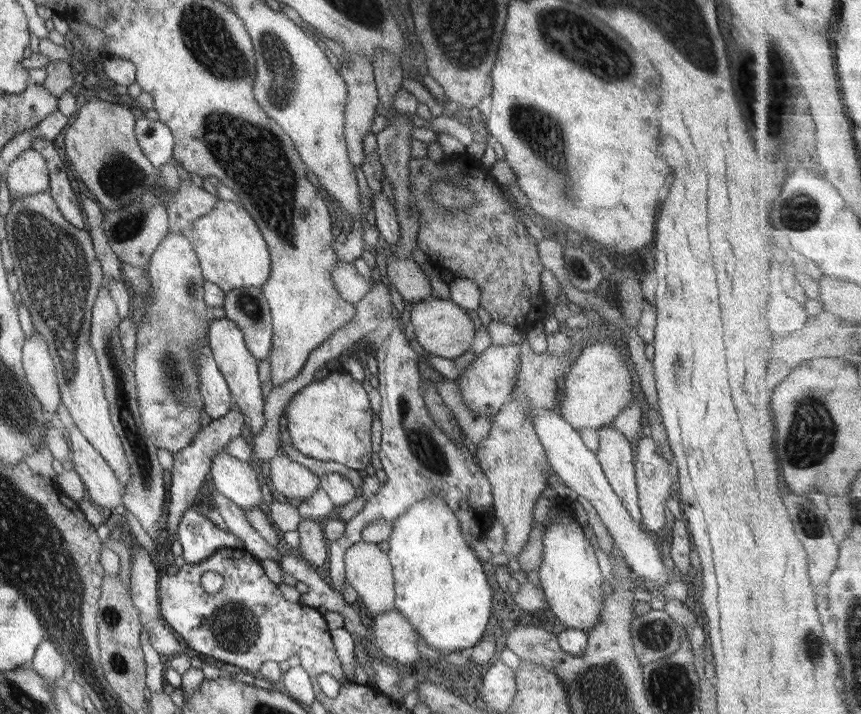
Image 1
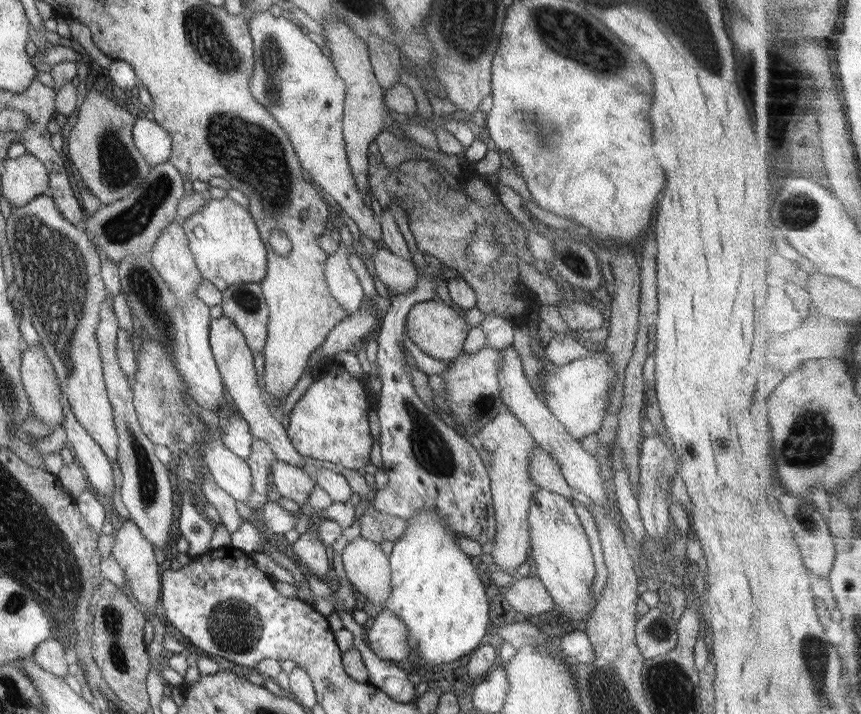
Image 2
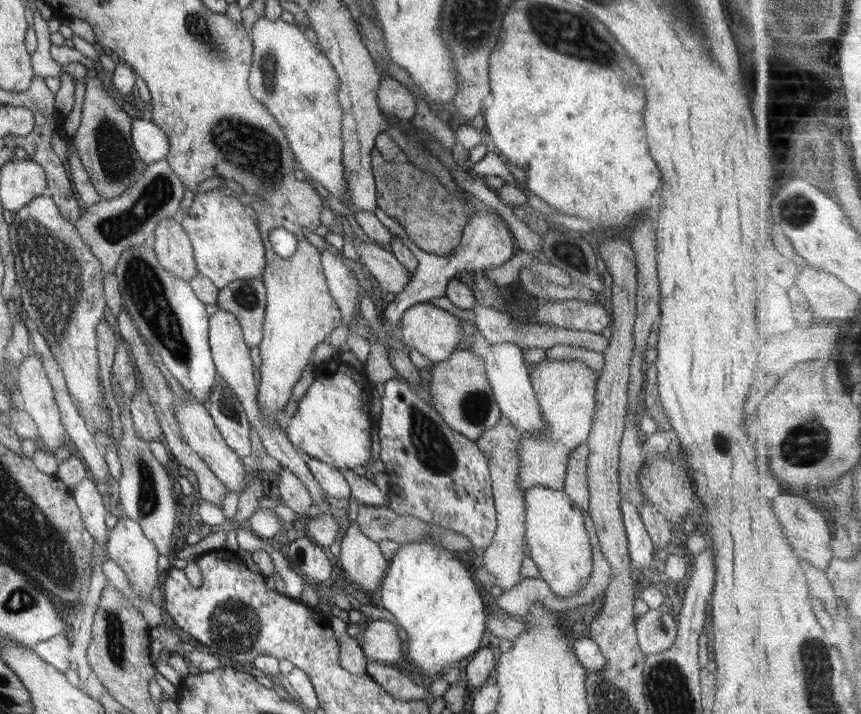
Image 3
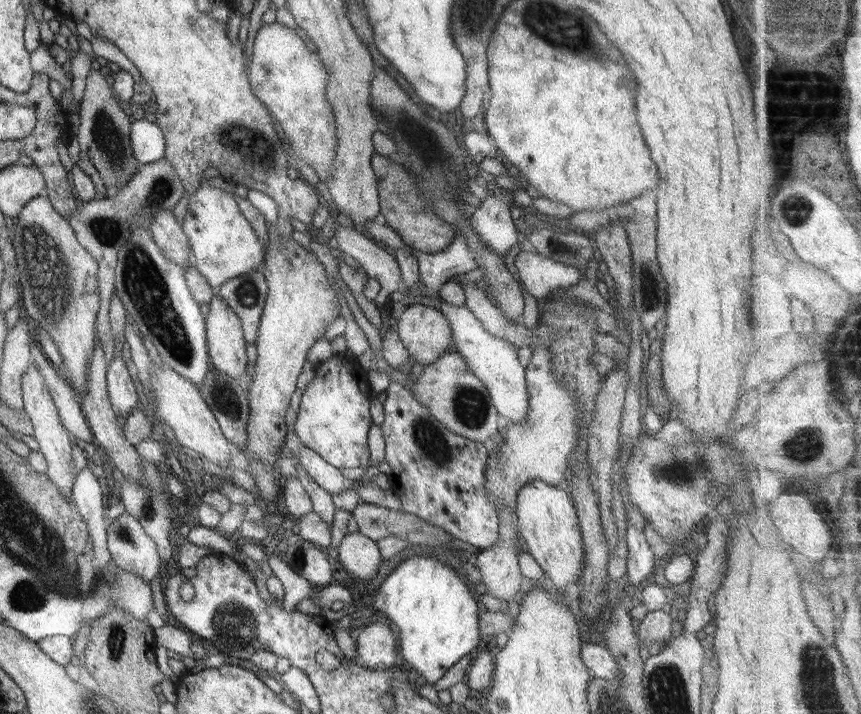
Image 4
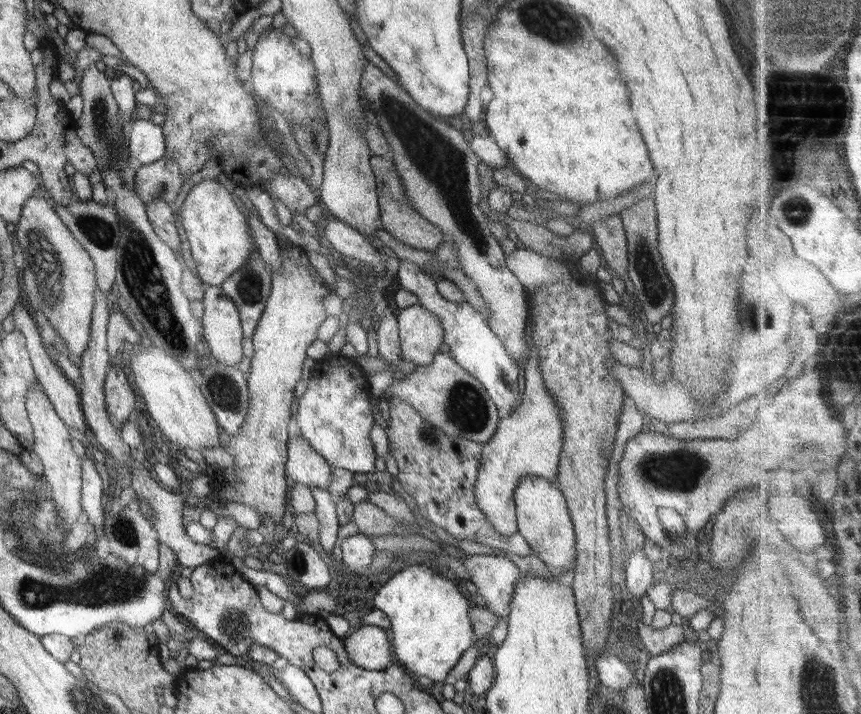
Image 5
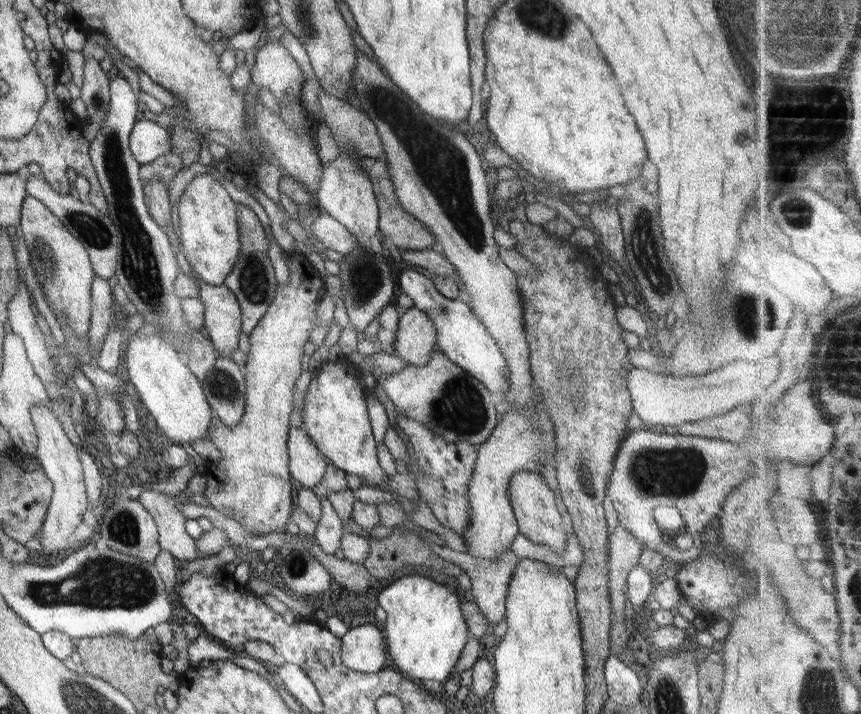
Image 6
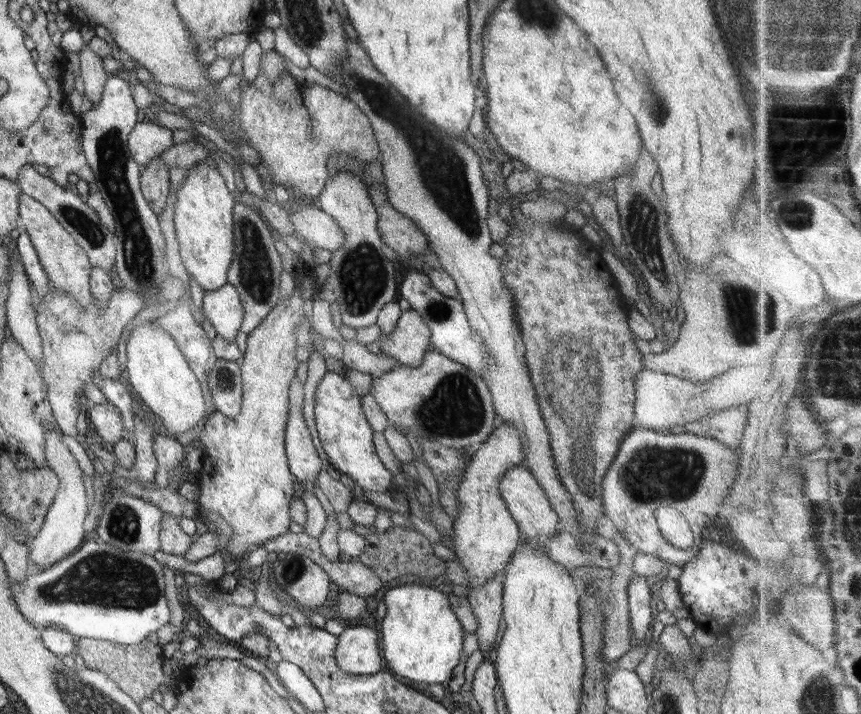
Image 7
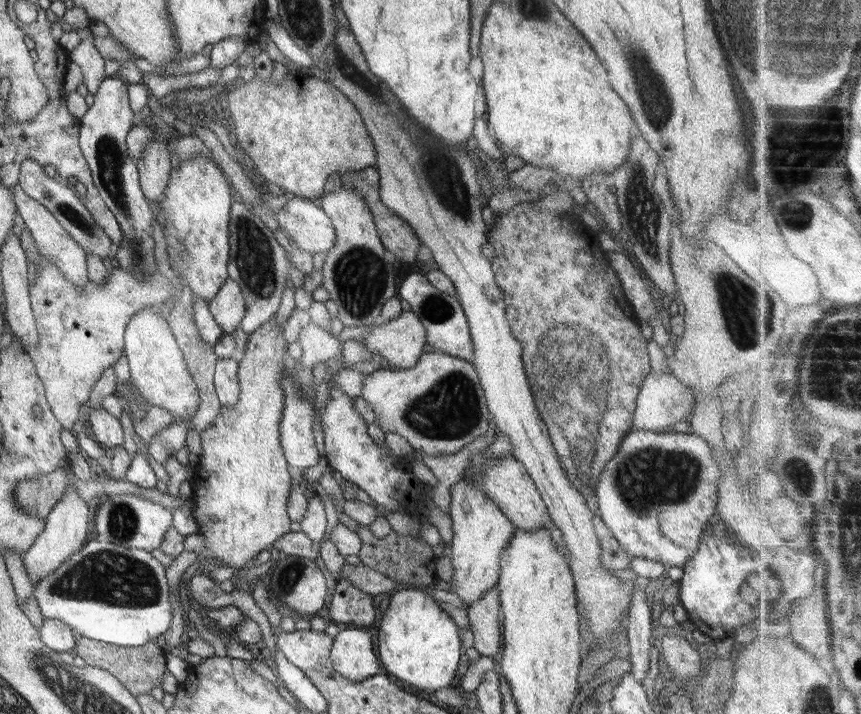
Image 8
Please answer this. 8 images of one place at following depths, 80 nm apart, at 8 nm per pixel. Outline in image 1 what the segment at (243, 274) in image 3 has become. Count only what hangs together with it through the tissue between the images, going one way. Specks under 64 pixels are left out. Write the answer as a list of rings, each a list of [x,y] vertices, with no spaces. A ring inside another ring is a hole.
[[[219,199],[215,208],[195,220],[191,229],[183,231],[182,235],[191,243],[204,280],[216,284],[224,293],[231,292],[234,288],[261,288],[267,282],[270,275],[268,246],[251,220],[250,214],[242,206]]]

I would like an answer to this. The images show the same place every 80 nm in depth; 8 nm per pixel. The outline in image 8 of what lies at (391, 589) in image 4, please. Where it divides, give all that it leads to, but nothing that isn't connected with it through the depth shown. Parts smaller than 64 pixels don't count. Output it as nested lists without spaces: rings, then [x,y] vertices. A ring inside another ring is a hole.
[[[421,588],[399,589],[389,594],[388,601],[377,633],[377,654],[385,672],[429,692],[453,685],[462,654],[458,626],[439,603]]]

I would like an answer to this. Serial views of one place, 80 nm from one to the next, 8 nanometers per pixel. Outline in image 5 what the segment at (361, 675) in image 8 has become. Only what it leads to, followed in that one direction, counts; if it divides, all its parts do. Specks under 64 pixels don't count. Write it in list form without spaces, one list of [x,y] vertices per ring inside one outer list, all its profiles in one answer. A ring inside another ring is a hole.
[[[375,625],[357,626],[346,635],[343,644],[348,659],[366,671],[380,671],[392,664],[387,634]]]

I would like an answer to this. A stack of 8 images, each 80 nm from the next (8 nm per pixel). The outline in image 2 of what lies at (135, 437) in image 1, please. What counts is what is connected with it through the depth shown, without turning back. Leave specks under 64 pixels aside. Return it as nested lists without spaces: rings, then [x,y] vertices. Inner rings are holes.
[[[109,299],[99,305],[99,320],[95,327],[95,340],[99,349],[102,364],[102,379],[108,401],[112,408],[112,421],[117,436],[117,463],[121,469],[121,487],[119,498],[125,505],[129,519],[140,530],[140,533],[153,546],[161,549],[167,540],[169,524],[173,518],[173,490],[167,478],[166,466],[161,464],[153,452],[153,444],[145,438],[138,424],[134,409],[131,381],[126,379],[120,369],[116,355],[116,332],[118,322]]]

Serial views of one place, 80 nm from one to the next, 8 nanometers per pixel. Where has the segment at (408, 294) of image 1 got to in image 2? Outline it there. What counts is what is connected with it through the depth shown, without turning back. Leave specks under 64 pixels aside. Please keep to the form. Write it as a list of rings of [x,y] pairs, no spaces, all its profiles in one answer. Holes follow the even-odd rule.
[[[386,249],[371,254],[377,278],[395,294],[405,294],[414,288],[418,269],[413,262],[398,257]]]

